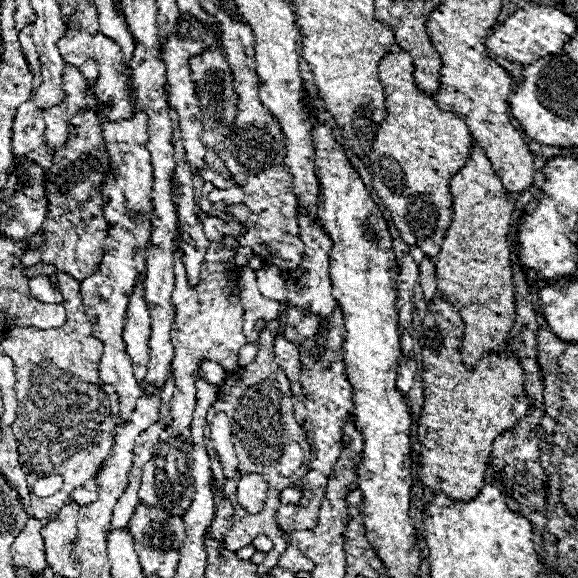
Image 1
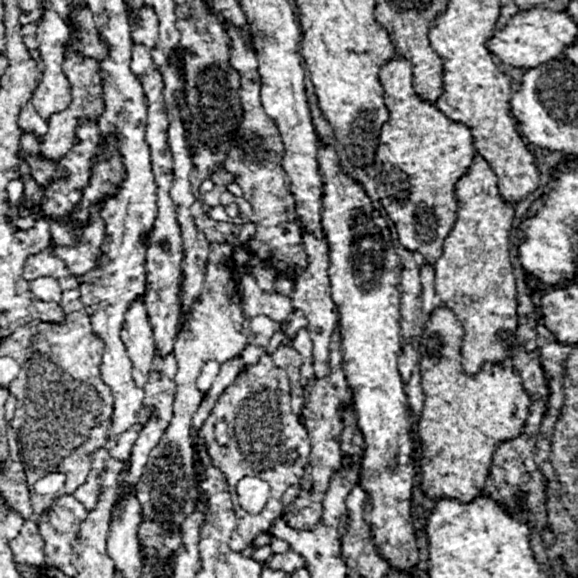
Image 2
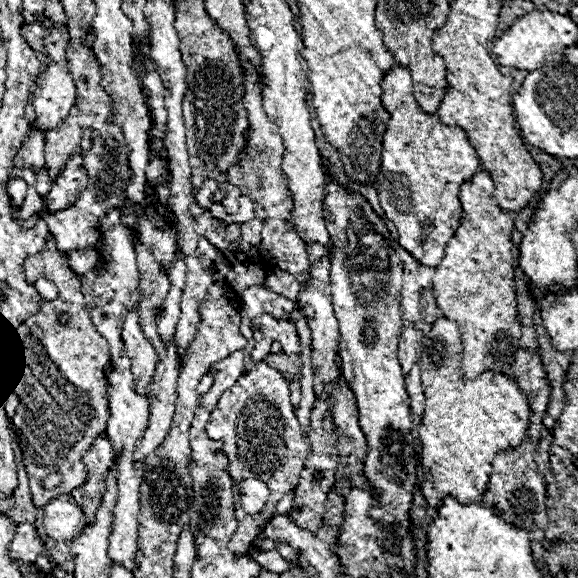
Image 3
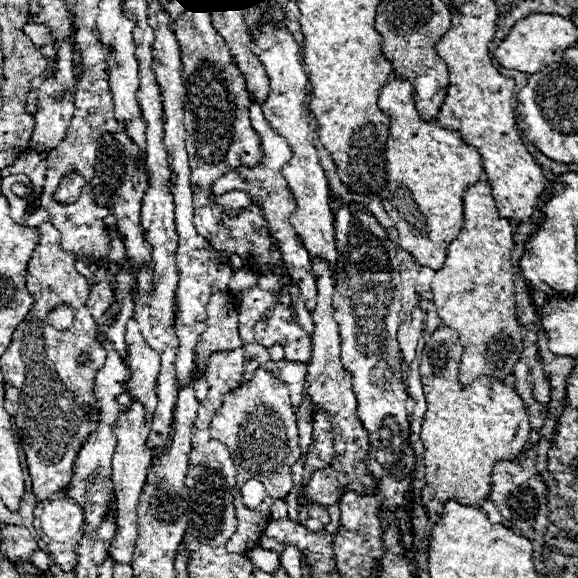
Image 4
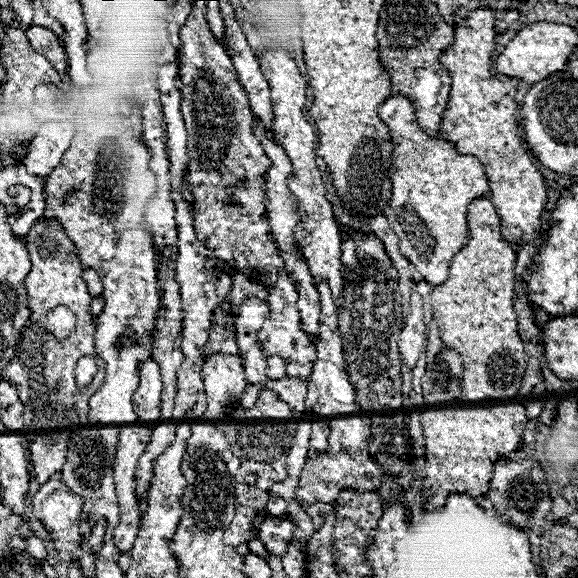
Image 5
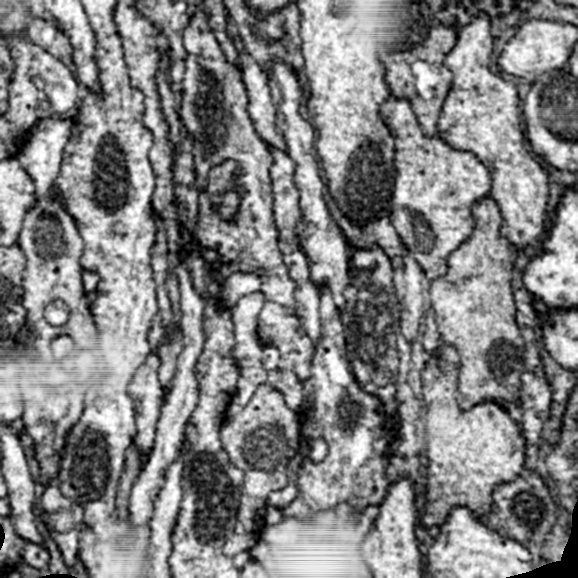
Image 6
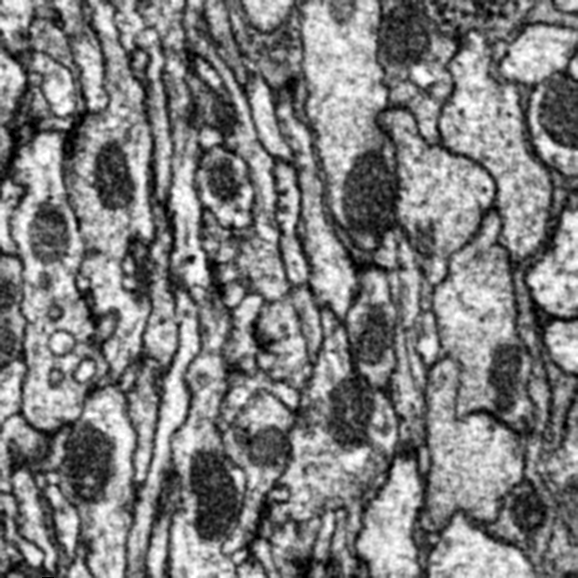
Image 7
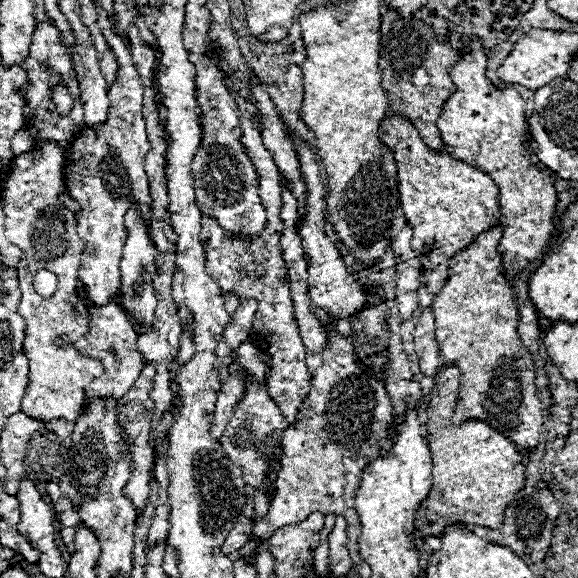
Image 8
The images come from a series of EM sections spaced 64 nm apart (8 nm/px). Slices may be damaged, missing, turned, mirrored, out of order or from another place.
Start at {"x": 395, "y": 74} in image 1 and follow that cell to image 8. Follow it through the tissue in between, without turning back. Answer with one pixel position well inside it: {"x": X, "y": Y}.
{"x": 447, "y": 203}

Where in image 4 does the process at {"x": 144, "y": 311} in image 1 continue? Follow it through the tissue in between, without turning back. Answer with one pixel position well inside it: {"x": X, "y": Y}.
{"x": 144, "y": 362}

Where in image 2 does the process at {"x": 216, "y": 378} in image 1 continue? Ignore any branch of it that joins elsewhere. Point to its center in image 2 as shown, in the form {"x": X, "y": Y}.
{"x": 209, "y": 372}

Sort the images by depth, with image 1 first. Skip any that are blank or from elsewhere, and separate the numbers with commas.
1, 2, 3, 4, 5, 6, 7, 8

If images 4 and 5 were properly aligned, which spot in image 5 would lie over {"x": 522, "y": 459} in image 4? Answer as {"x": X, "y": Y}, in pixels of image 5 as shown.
{"x": 520, "y": 444}

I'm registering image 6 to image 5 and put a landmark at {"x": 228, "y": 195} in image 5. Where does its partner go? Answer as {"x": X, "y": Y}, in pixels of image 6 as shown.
{"x": 227, "y": 189}

